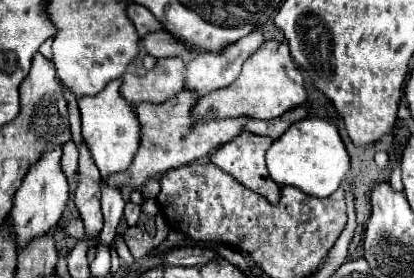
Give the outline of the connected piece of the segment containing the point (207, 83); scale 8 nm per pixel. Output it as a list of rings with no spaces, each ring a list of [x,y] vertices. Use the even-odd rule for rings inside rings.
[[[253,31],[229,45],[221,55],[203,53],[191,59],[185,69],[185,89],[193,91],[197,97],[205,97],[211,91],[231,85],[239,77],[243,63],[263,45],[263,41],[263,33]]]

